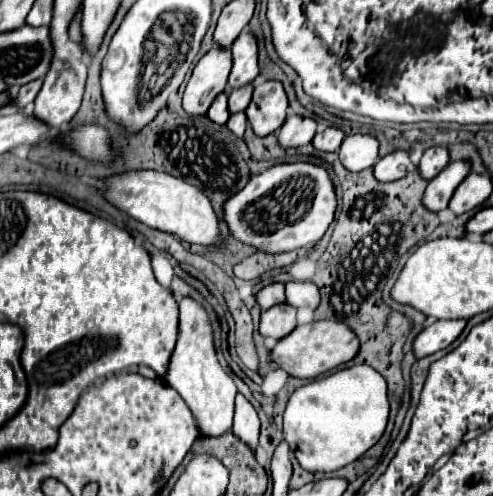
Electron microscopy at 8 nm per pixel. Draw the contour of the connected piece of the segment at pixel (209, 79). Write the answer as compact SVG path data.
M210 49L194 67L184 91L184 109L190 115L206 115L218 93L226 89L232 69L232 55L228 49Z

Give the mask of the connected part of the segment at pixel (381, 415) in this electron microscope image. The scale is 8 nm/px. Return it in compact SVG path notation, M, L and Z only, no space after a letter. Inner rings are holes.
M370 365L340 369L296 389L286 405L284 435L306 471L336 471L362 457L382 437L390 403L384 377Z

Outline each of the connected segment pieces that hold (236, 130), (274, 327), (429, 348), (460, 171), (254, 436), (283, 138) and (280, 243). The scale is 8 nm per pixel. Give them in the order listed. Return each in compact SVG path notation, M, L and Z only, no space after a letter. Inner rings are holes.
M244 111L232 113L226 125L228 125L228 129L230 129L236 137L242 137L242 135L244 135L244 129L246 129L246 125L248 125L248 117L246 117Z
M276 305L262 313L260 335L280 341L288 333L292 333L292 329L296 329L296 309L292 305Z
M458 319L458 321L436 321L432 325L428 325L414 341L414 353L416 357L426 357L432 355L440 349L450 347L458 335L464 331L466 321Z
M450 161L450 165L446 165L430 181L430 185L428 185L426 193L424 193L424 205L430 211L442 211L442 209L446 209L450 197L454 195L456 187L466 179L470 169L472 169L470 161Z
M238 393L236 395L236 407L234 407L234 425L232 431L250 445L250 449L256 451L258 447L258 433L260 433L260 421L256 409L250 405L250 401Z
M290 115L278 131L282 147L302 147L312 141L316 135L316 121L302 115Z
M306 161L280 163L280 165L274 165L274 167L266 169L264 173L252 175L248 185L240 193L232 195L226 201L224 211L226 211L228 227L238 241L242 241L246 245L252 245L260 251L284 253L284 251L294 251L294 249L300 249L300 247L314 245L324 237L330 223L334 221L336 191L334 191L334 183L332 183L332 179L330 179L330 175L324 167L314 165L314 163L306 163Z

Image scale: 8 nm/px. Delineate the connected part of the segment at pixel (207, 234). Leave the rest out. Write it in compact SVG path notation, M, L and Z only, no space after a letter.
M130 171L108 179L108 183L110 189L106 191L106 199L118 209L122 209L124 213L128 213L130 217L134 217L136 221L152 229L172 233L186 243L196 243L204 247L224 245L224 239L220 237L220 229L218 229L218 217L212 209L212 203L194 185L160 171Z

